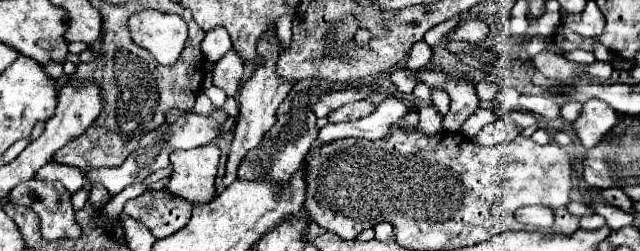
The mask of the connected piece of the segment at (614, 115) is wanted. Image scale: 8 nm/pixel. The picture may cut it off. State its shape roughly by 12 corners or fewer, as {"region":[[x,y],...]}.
{"region":[[599,99],[571,123],[583,147],[595,147],[619,121]]}

